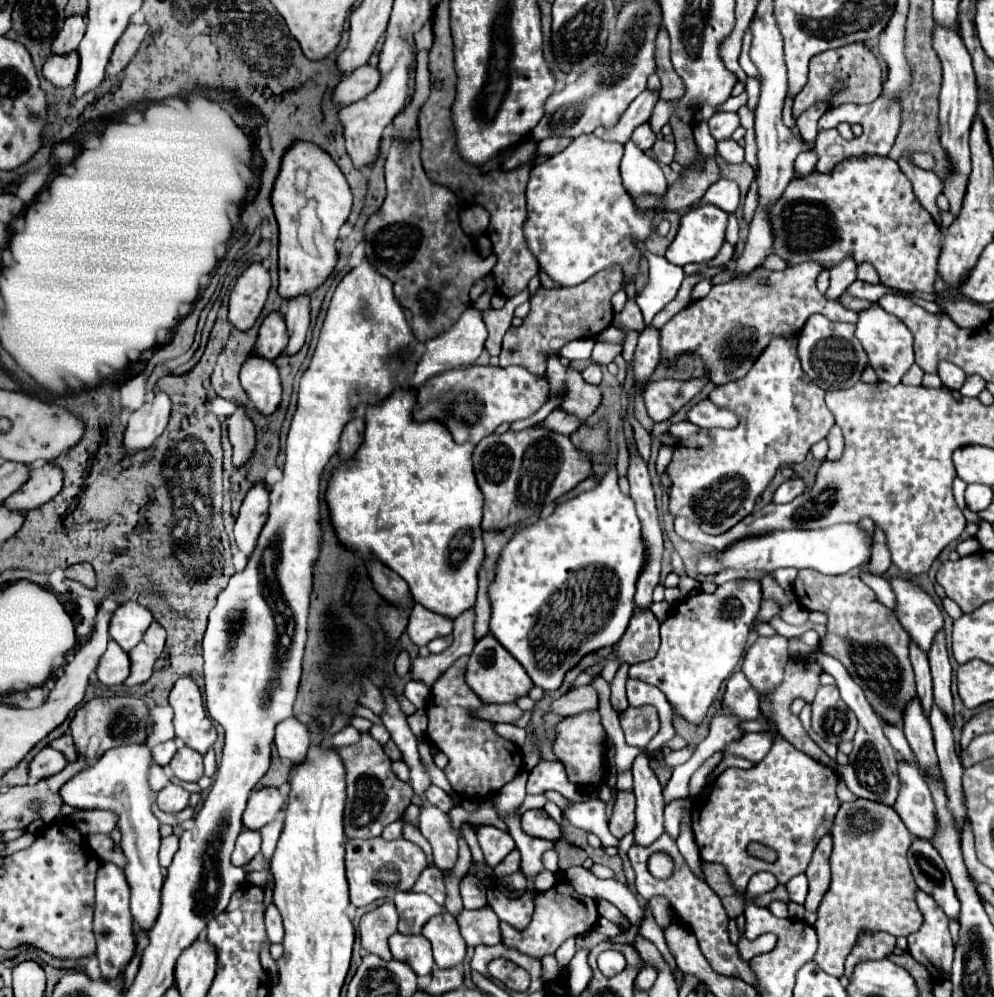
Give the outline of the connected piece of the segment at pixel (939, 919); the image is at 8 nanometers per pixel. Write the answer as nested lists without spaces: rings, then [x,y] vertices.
[[[924,891],[916,893],[916,905],[924,915],[924,923],[916,933],[908,935],[908,953],[916,961],[930,963],[940,971],[936,977],[948,979],[954,955],[948,917],[944,917],[944,911]]]

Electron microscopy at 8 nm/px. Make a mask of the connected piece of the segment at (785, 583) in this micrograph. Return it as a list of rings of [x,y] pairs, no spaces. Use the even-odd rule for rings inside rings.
[[[780,569],[780,571],[776,571],[774,573],[774,577],[776,577],[776,581],[780,583],[780,587],[782,589],[790,589],[792,585],[794,585],[794,579],[796,579],[796,569]]]

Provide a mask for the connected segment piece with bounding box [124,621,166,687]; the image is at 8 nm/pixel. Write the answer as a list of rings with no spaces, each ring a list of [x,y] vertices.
[[[154,621],[146,629],[142,641],[128,653],[130,661],[132,661],[132,671],[130,671],[128,679],[124,681],[124,685],[132,687],[132,685],[146,683],[150,679],[152,667],[164,649],[164,641],[166,641],[166,631],[162,629],[160,623]]]

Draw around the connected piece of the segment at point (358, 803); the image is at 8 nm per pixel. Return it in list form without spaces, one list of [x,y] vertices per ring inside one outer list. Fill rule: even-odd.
[[[360,733],[360,741],[346,747],[332,747],[342,757],[346,769],[346,819],[344,833],[348,839],[378,837],[386,825],[394,823],[410,805],[412,787],[400,781],[390,767],[390,759],[382,745],[370,733]]]

